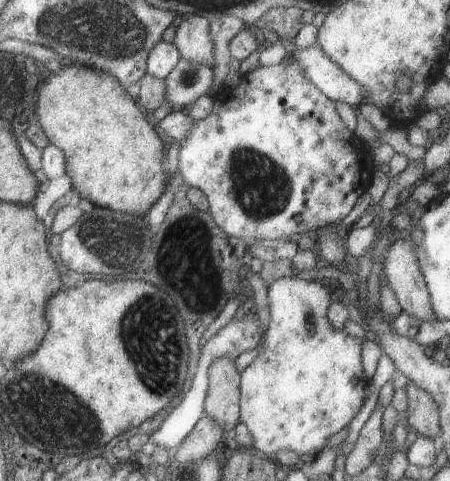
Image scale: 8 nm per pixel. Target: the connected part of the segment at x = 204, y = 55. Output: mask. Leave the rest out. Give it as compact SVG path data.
M185 16L182 17L180 24L175 27L173 44L176 46L182 59L194 64L208 64L213 69L213 45L209 35L209 21L202 16Z

